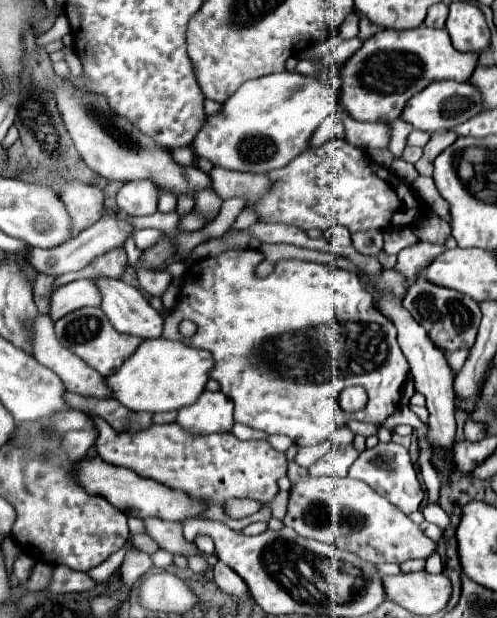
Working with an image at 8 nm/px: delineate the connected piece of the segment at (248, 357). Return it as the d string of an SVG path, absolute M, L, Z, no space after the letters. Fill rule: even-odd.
M239 248L227 250L215 258L193 262L181 286L181 296L165 318L163 338L177 340L193 348L203 348L213 354L215 366L209 378L217 380L221 392L235 404L235 422L263 430L267 434L285 434L297 446L325 442L341 428L339 394L347 386L363 386L369 402L351 418L371 424L383 424L401 402L401 388L409 370L407 358L397 344L397 330L389 318L373 306L373 296L361 286L353 272L333 268L331 264L279 260L269 276L257 276L255 268L265 260L261 250ZM181 320L193 320L197 334L183 338L177 330Z

